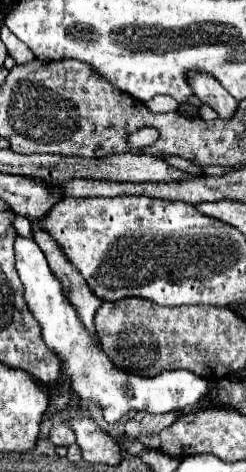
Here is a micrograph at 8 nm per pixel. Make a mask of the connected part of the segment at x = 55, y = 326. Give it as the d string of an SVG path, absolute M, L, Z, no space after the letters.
M16 236L16 270L24 284L26 304L42 328L44 344L60 358L62 380L70 382L70 388L86 402L96 402L106 418L106 422L114 424L128 412L148 412L148 414L164 414L176 412L184 408L192 408L204 394L208 382L196 376L190 370L164 370L154 378L144 378L120 370L112 364L110 356L104 352L100 340L90 334L72 304L68 304L68 296L64 296L64 286L56 280L56 274L48 268L48 260L40 246L32 238Z

